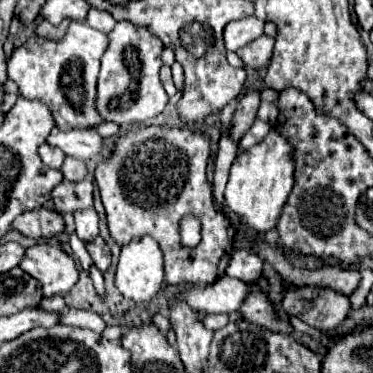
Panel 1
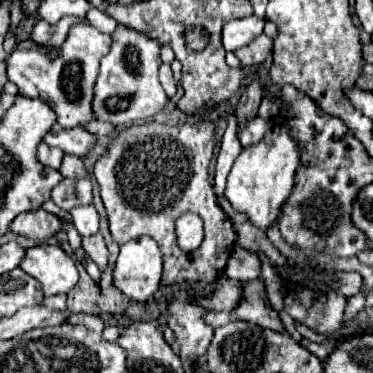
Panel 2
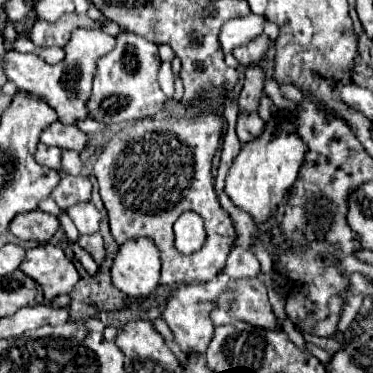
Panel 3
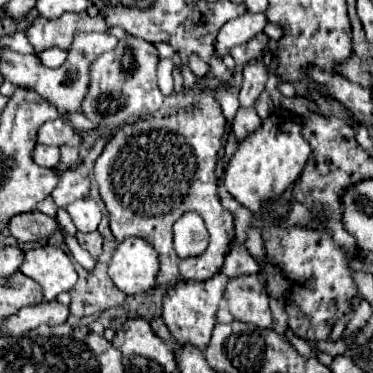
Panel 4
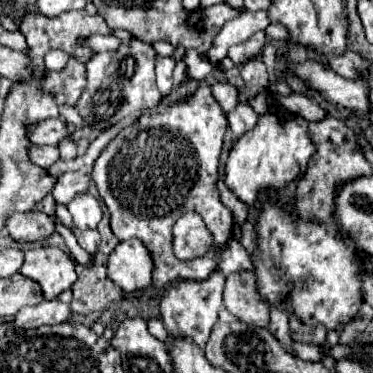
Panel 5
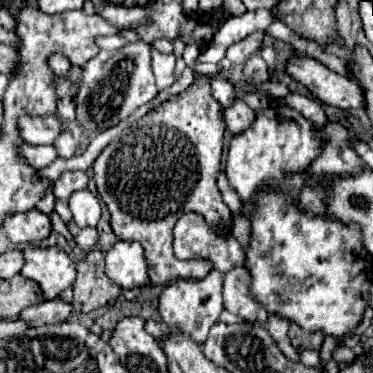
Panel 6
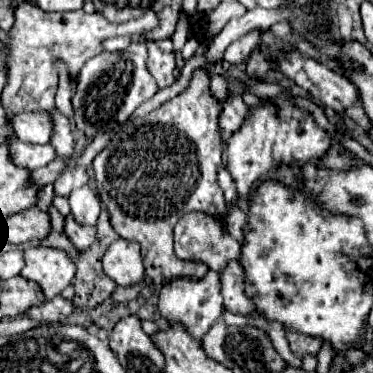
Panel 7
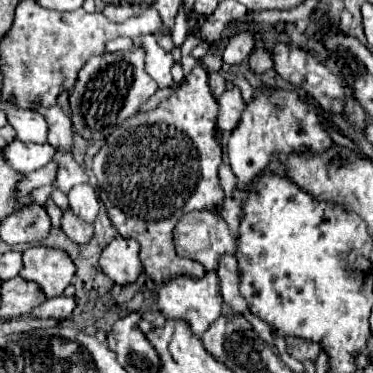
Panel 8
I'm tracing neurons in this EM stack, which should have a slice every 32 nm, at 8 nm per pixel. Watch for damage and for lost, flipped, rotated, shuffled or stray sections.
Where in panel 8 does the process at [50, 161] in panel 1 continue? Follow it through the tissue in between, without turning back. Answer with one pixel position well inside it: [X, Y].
[26, 158]

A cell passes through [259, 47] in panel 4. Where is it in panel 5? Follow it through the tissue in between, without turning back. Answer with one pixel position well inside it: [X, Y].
[239, 54]

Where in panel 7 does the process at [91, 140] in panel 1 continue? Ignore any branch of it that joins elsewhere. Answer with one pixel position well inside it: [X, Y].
[34, 128]

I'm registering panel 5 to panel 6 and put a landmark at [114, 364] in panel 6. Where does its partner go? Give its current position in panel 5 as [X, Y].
[114, 364]

